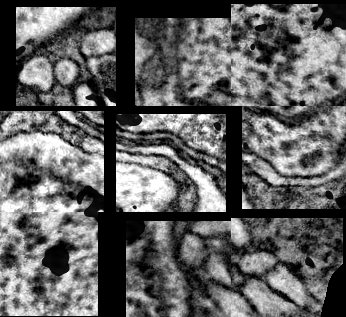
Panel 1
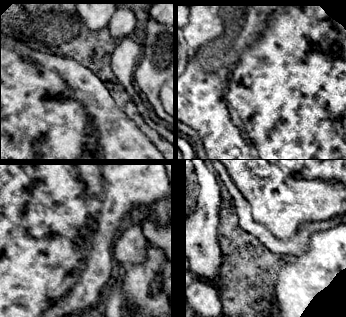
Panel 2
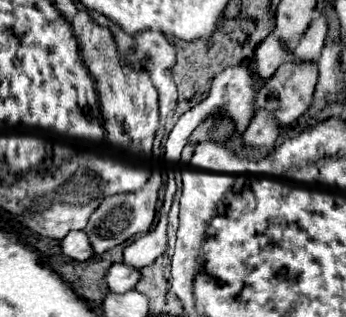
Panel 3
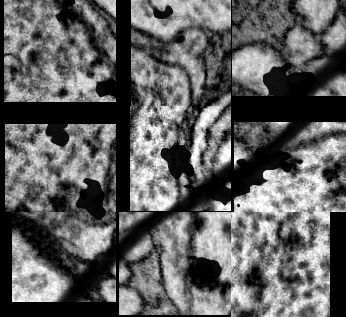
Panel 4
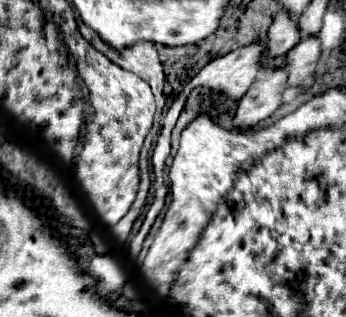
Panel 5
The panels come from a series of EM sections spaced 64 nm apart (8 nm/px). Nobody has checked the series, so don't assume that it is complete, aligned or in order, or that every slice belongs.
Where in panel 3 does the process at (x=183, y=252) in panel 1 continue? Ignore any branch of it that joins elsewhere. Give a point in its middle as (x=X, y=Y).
(x=263, y=131)

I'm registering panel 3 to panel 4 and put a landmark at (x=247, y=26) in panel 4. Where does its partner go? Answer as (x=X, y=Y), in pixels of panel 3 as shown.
(x=236, y=47)

